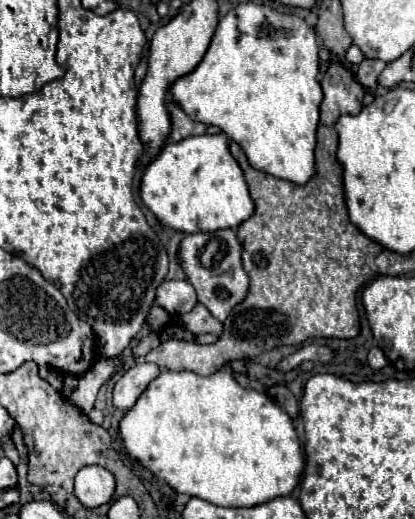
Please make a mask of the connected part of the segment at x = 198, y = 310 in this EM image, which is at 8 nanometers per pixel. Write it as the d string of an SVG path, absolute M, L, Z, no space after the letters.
M196 304L196 308L184 316L180 316L180 322L184 324L186 330L190 330L192 334L202 334L202 332L210 332L210 334L222 334L222 324L208 312L206 306Z

